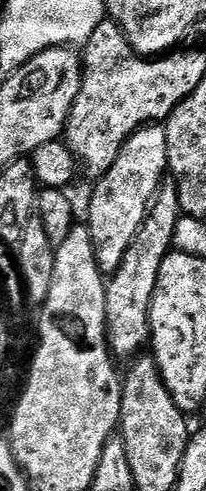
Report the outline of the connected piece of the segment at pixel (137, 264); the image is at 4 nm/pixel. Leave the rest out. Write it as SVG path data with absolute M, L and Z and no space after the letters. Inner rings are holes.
M163 181L162 185L158 187L158 193L154 195L154 201L150 204L150 211L146 213L146 219L140 232L136 232L136 240L132 240L132 248L128 248L128 252L124 252L124 260L120 264L120 268L116 268L116 272L109 275L106 284L106 332L115 359L130 360L141 355L145 351L142 349L147 349L150 341L150 305L152 296L156 292L156 280L160 276L160 264L172 252L176 224L183 216L177 181Z

